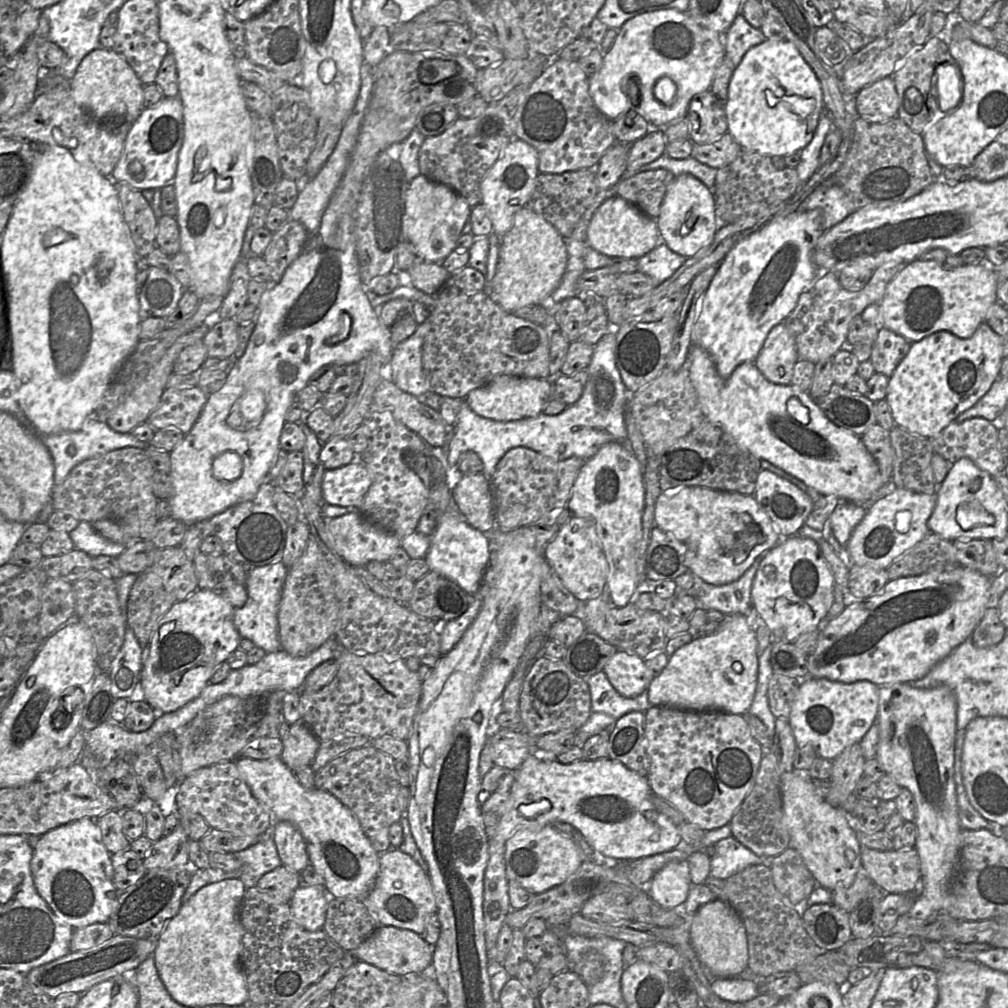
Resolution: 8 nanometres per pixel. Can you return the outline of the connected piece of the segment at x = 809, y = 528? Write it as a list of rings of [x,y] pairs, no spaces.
[[[761,460],[761,468],[769,470],[790,481],[811,497],[813,501],[813,509],[807,517],[805,524],[798,531],[797,535],[813,539],[816,542],[823,539],[823,533],[821,530],[831,513],[840,503],[841,499],[836,496],[827,496],[820,493],[816,489],[806,485],[803,481],[793,477],[766,460]]]

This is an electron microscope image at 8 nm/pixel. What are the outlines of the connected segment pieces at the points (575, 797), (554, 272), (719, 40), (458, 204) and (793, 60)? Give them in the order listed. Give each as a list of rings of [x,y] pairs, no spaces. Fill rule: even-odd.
[[[529,756],[516,770],[511,794],[505,810],[499,817],[495,835],[488,839],[488,862],[484,873],[483,916],[485,940],[489,963],[496,959],[496,942],[510,909],[508,877],[505,864],[505,844],[519,829],[540,829],[554,821],[567,822],[583,835],[593,849],[606,859],[631,861],[672,851],[682,841],[679,828],[670,818],[659,812],[652,802],[652,790],[648,778],[642,776],[618,760],[609,757],[596,760],[577,760],[562,764],[557,760]]]
[[[524,206],[515,213],[512,228],[500,239],[496,273],[489,297],[510,313],[524,306],[547,303],[562,280],[567,262],[564,238],[541,215]]]
[[[667,8],[645,12],[627,20],[618,31],[612,47],[603,56],[600,69],[589,80],[589,93],[596,107],[612,121],[635,109],[652,128],[664,128],[686,117],[690,101],[698,94],[710,90],[715,71],[725,57],[725,48],[723,36],[701,26],[688,13]],[[628,75],[637,79],[639,92],[635,100],[630,99],[622,90],[622,80]],[[661,78],[669,78],[676,85],[675,98],[671,103],[663,103],[654,95],[654,86]]]
[[[424,175],[415,177],[409,185],[405,200],[405,232],[419,257],[427,262],[441,263],[455,249],[472,207],[447,185]]]
[[[766,39],[751,47],[735,67],[725,101],[728,132],[742,149],[770,157],[800,153],[812,140],[819,118],[826,112],[821,83],[797,47],[789,40]]]

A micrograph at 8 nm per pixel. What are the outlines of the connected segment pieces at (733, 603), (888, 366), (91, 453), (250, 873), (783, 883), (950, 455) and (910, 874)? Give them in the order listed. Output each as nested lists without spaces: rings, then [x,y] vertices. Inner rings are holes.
[[[762,552],[754,560],[748,570],[736,581],[724,585],[713,585],[705,582],[691,572],[694,585],[678,595],[692,595],[696,599],[697,608],[719,610],[724,614],[743,614],[748,616],[752,609],[752,586],[761,561],[767,552]]]
[[[881,326],[870,357],[875,371],[890,377],[909,352],[910,345],[903,336]]]
[[[88,417],[80,430],[42,435],[54,463],[54,485],[61,485],[72,469],[85,460],[106,454],[110,451],[125,447],[146,448],[148,443],[138,440],[131,433],[120,433],[97,417]]]
[[[272,835],[234,854],[241,861],[242,869],[226,873],[226,879],[239,878],[247,887],[256,886],[260,877],[283,865]]]
[[[793,848],[774,857],[770,868],[776,889],[793,905],[807,899],[816,887],[820,887],[799,852]]]
[[[973,417],[963,422],[953,421],[936,437],[932,438],[931,442],[935,453],[942,455],[951,463],[967,457],[993,477],[1005,471],[1006,460],[1000,451],[998,429],[993,422],[985,418]]]
[[[861,844],[861,862],[869,877],[888,893],[914,893],[921,883],[916,847],[879,851]]]

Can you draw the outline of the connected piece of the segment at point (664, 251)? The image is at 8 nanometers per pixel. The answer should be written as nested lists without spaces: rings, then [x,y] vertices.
[[[660,242],[652,251],[637,259],[638,271],[651,277],[659,285],[670,278],[686,258]]]

